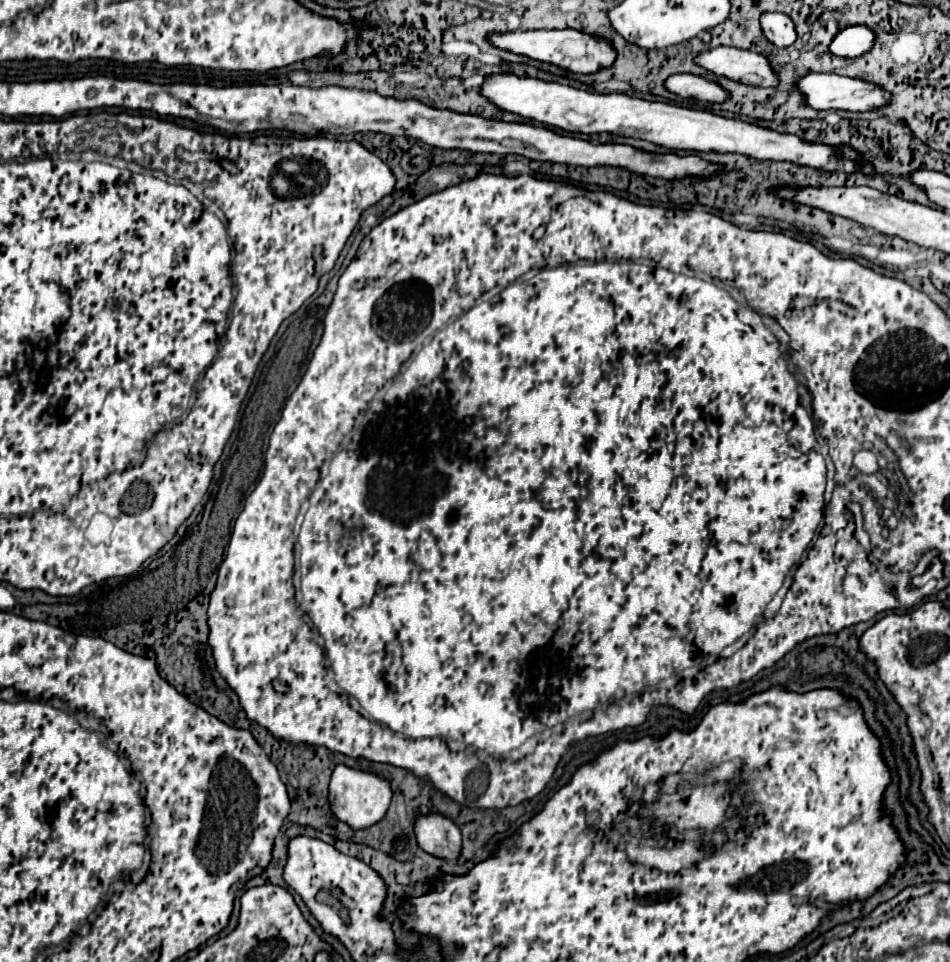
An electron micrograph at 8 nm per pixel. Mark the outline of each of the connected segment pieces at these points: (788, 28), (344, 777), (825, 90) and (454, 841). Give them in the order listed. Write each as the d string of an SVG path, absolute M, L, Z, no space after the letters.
M762 14L760 25L764 36L768 40L772 40L772 44L774 44L774 40L780 40L780 42L776 42L778 48L786 48L788 44L792 44L796 40L792 20L786 14Z
M336 766L332 780L330 780L330 810L332 814L348 824L352 830L364 830L374 826L376 822L380 822L390 806L390 798L392 798L392 790L390 784L382 778L378 778L376 774L370 772L362 772L362 770L354 770L348 766Z
M810 72L794 82L794 88L802 96L802 102L814 110L846 110L846 112L866 112L872 108L880 108L886 104L882 96L882 88L876 88L874 84L868 84L864 80L852 80L846 76L836 74L818 74Z
M440 814L420 816L416 820L416 838L418 838L418 846L430 856L436 856L448 862L458 860L460 856L460 850L462 850L460 830L452 820Z

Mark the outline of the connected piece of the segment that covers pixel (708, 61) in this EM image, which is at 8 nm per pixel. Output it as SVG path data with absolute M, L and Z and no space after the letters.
M718 46L714 50L696 54L694 64L716 76L726 76L734 82L750 86L774 86L778 82L768 60L750 50Z

